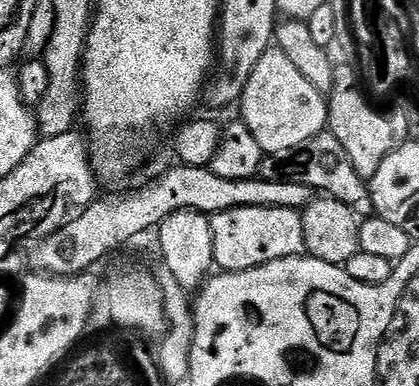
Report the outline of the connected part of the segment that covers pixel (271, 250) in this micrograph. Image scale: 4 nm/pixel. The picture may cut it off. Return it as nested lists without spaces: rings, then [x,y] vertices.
[[[245,206],[211,216],[215,268],[225,272],[244,272],[274,260],[288,260],[307,252],[302,215],[293,208]]]

